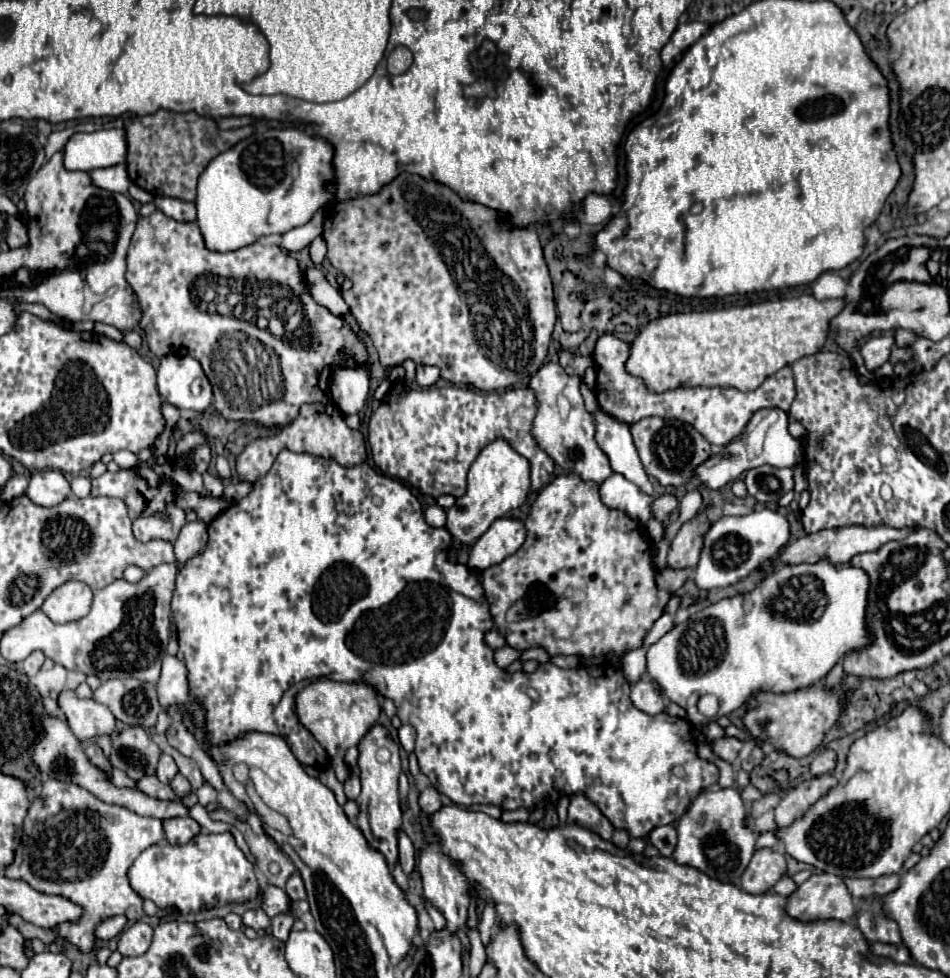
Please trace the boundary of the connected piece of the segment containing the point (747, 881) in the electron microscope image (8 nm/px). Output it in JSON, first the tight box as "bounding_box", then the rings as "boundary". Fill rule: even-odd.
{"bounding_box":[741,848,785,894],"boundary":[[[761,848],[753,854],[747,870],[741,874],[741,888],[751,894],[769,892],[785,872],[785,856],[771,848]]]}

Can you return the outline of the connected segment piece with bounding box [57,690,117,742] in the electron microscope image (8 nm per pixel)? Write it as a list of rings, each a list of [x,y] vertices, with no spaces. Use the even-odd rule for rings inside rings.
[[[73,690],[59,694],[59,708],[65,712],[71,732],[83,742],[95,736],[111,736],[115,732],[117,720],[107,710],[107,706],[87,698],[81,700],[75,696]]]

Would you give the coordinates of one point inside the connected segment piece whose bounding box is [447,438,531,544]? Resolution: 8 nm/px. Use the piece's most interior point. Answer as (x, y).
(499, 481)

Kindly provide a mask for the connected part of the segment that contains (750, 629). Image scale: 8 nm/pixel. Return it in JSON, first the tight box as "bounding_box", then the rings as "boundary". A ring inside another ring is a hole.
{"bounding_box":[647,558,871,726],"boundary":[[[827,558],[815,564],[785,564],[755,590],[711,604],[685,624],[673,626],[649,646],[647,674],[671,702],[685,708],[693,726],[703,726],[731,714],[759,690],[783,694],[787,690],[813,686],[823,680],[845,654],[871,644],[871,632],[865,622],[867,590],[867,572],[853,566],[835,566],[827,562]],[[801,574],[811,574],[823,582],[829,602],[819,620],[789,620],[767,608],[781,586],[791,576]],[[695,694],[715,694],[719,698],[721,708],[715,718],[705,718],[697,712]]]}

